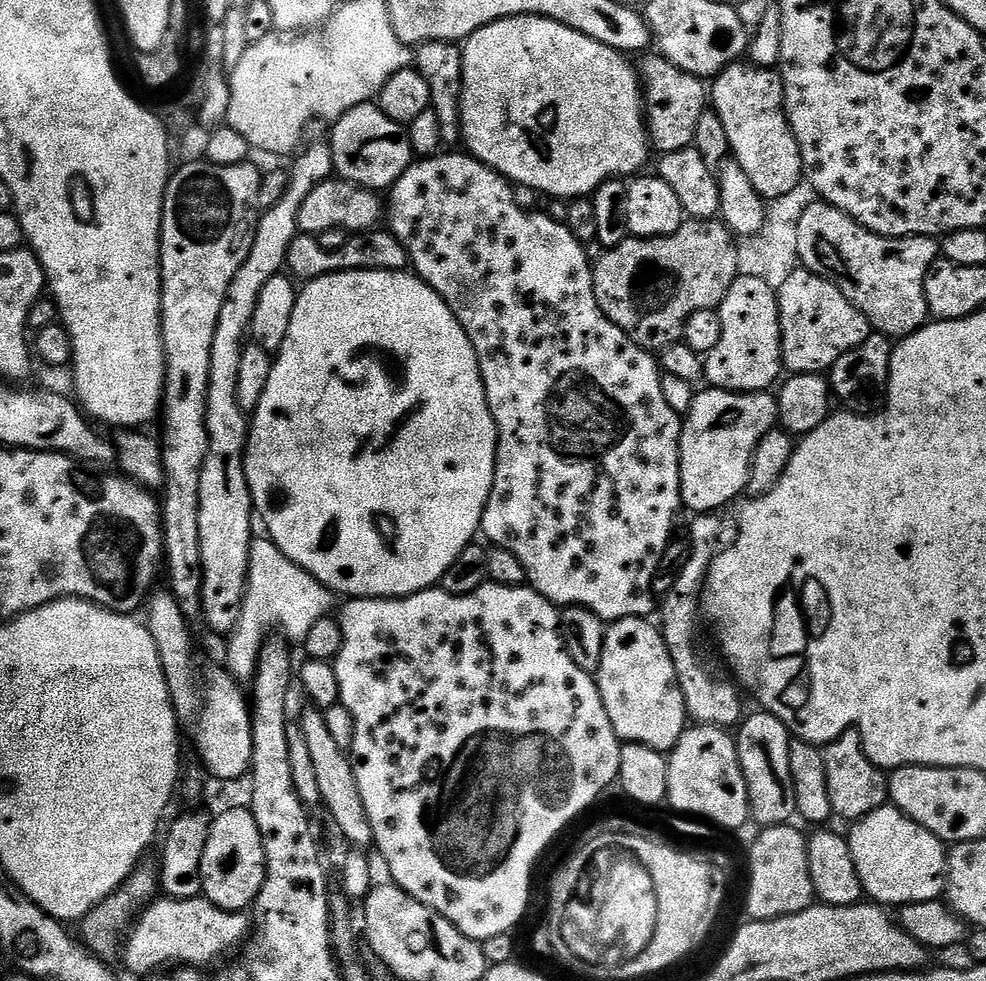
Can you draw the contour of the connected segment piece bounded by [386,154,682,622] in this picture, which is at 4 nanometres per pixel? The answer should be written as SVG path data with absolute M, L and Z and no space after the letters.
M437 154L417 159L412 167L408 168L406 174L396 184L392 185L386 196L386 208L389 213L392 211L390 230L406 246L410 264L414 269L415 275L419 276L425 284L429 284L446 301L448 308L456 315L458 322L466 330L470 342L476 347L476 357L480 363L480 373L486 386L490 410L496 419L496 435L498 437L496 446L496 481L492 487L492 497L488 500L488 508L484 512L483 535L488 535L489 541L487 540L487 543L489 545L510 550L510 554L514 554L518 558L518 562L522 562L522 566L526 566L528 584L554 605L588 608L595 616L600 617L605 622L630 618L631 616L651 617L653 615L651 612L655 608L657 611L658 608L658 600L656 604L655 598L652 597L652 579L655 578L656 571L660 568L660 559L663 558L664 551L668 548L668 539L672 536L672 523L675 522L676 515L682 512L682 501L680 498L680 430L682 427L682 416L681 413L670 410L670 402L666 402L666 394L662 392L662 369L657 357L645 348L639 348L617 324L610 322L610 318L600 309L600 303L596 297L596 286L592 277L593 261L591 259L588 261L588 256L584 253L585 245L567 223L564 223L565 225L559 224L558 221L551 220L548 216L535 216L537 214L535 211L525 210L522 206L518 206L516 204L516 189L510 181L505 176L500 175L499 172L495 172L494 169L488 167L487 164L483 164L481 160L477 160L475 156L471 154L463 154L464 156L444 155Z

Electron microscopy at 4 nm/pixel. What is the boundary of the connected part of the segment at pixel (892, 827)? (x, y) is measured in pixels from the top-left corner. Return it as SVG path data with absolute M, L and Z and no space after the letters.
M895 806L874 810L849 828L852 829L846 832L846 839L850 854L864 891L873 901L884 906L903 906L938 900L945 895L949 853L945 841L930 834L930 830L918 826Z

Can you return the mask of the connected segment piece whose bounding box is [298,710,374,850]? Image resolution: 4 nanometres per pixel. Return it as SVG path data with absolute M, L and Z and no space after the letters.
M311 710L304 716L298 728L299 735L306 738L306 748L310 750L310 758L314 761L314 774L318 777L320 798L323 807L328 807L328 812L336 822L337 828L346 839L352 843L356 850L367 849L373 843L372 826L366 814L366 806L362 802L362 794L358 790L358 782L354 778L352 761L349 753L334 740L330 726L324 720L324 712Z

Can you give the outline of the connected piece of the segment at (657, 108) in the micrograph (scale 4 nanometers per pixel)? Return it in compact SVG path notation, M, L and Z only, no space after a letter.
M648 54L643 57L644 65L638 71L642 77L642 87L650 113L650 140L657 153L663 154L693 147L700 119L710 104L710 92L705 81L699 76L691 76L665 60L663 55Z

